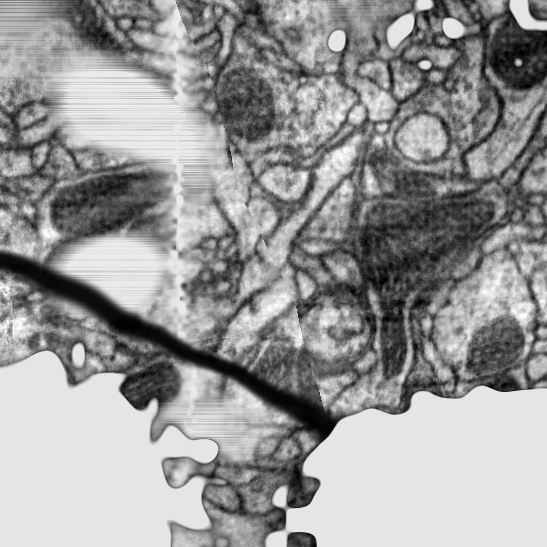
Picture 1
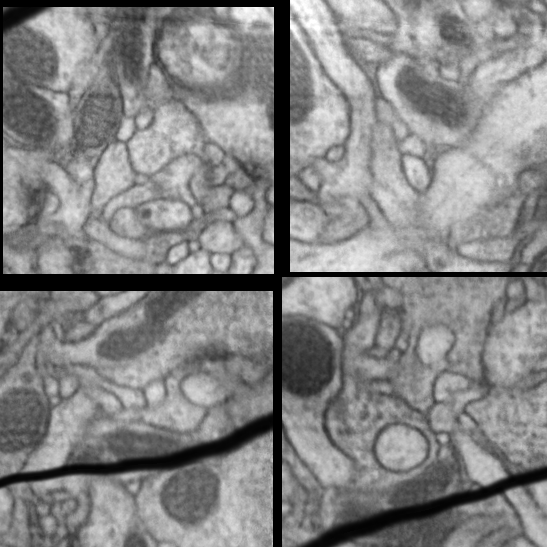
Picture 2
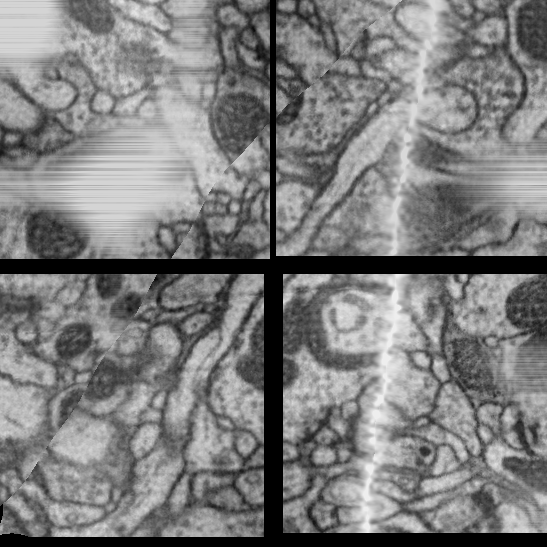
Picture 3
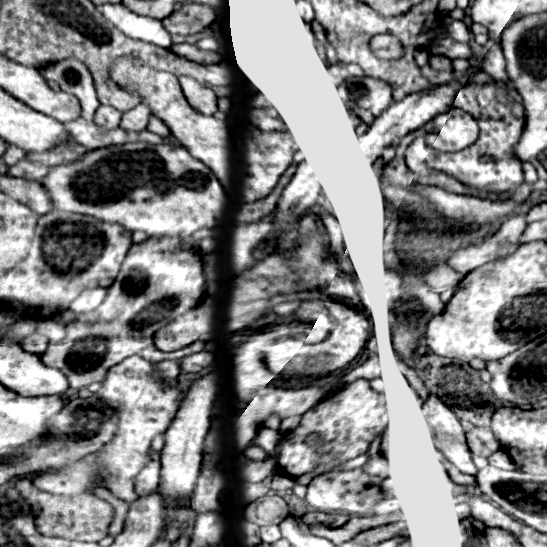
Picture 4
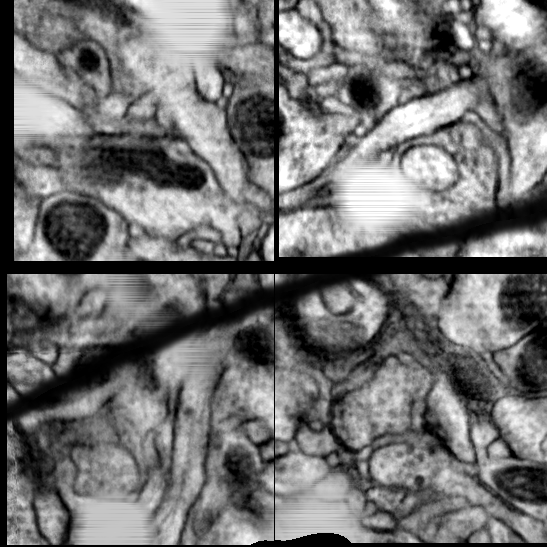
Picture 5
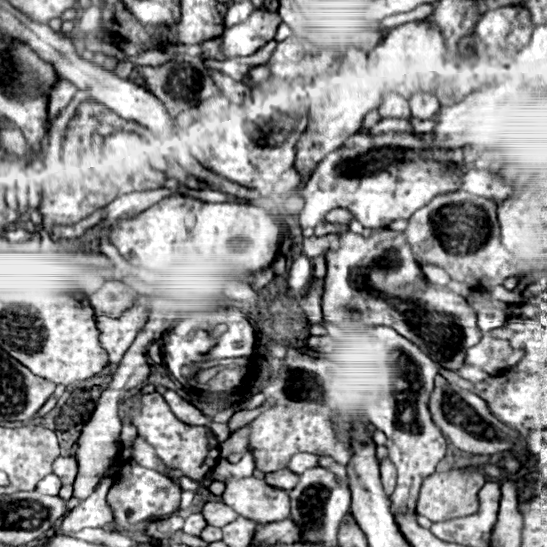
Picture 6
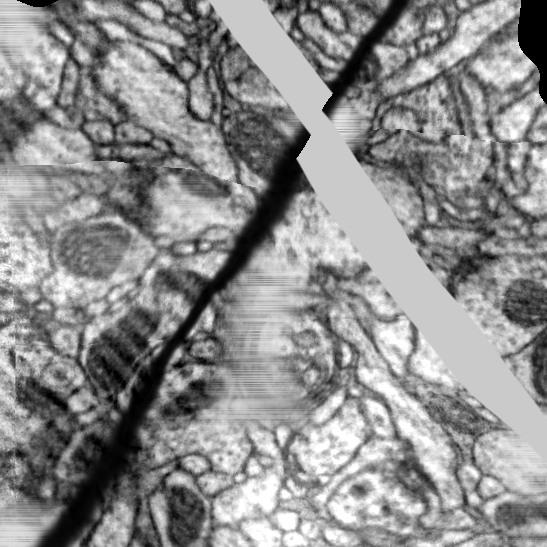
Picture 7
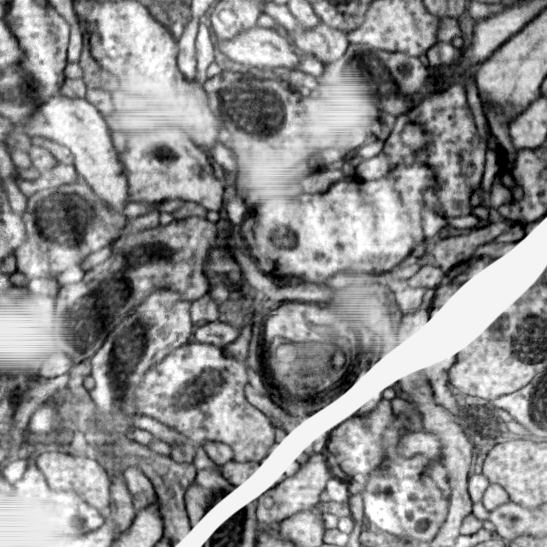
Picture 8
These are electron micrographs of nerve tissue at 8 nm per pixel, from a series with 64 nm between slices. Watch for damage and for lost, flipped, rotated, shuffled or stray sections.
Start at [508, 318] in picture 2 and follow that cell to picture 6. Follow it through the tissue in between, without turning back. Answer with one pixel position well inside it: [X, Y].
[241, 40]

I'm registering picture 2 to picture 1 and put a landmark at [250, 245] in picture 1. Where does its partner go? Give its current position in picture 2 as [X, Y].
[19, 499]

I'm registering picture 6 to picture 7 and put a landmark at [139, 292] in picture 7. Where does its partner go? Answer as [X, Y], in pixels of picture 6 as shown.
[415, 274]

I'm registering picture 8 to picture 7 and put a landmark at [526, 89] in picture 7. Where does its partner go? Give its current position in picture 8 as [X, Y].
[541, 92]

